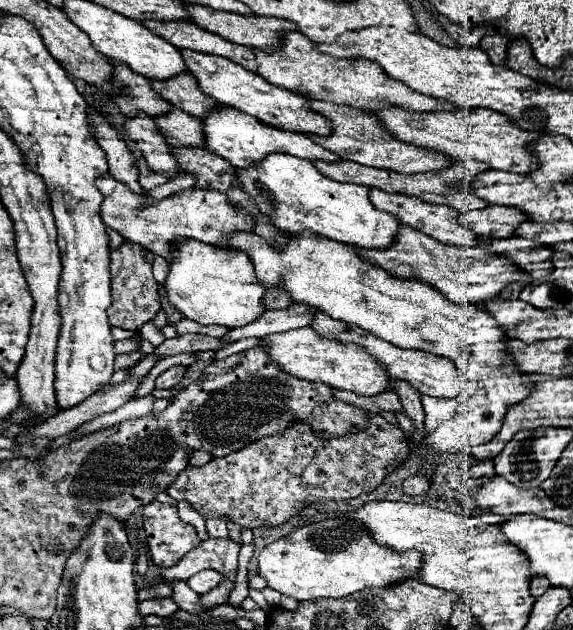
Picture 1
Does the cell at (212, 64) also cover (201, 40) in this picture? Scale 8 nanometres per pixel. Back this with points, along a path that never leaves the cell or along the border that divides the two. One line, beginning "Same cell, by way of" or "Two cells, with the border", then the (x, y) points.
Two cells, with the border (181, 50), (187, 49), (203, 54), (219, 55), (234, 61), (234, 63), (238, 63), (238, 65), (242, 65), (242, 67), (251, 72)

